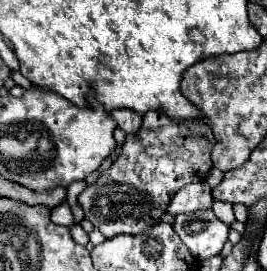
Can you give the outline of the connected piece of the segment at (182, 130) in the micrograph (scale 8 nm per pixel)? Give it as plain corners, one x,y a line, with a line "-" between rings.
149,111
135,135
127,135
121,155
101,177
79,195
85,217
107,239
129,233
139,235
165,215
173,195
187,183
205,181
213,163
213,133
201,121
173,121
161,111

